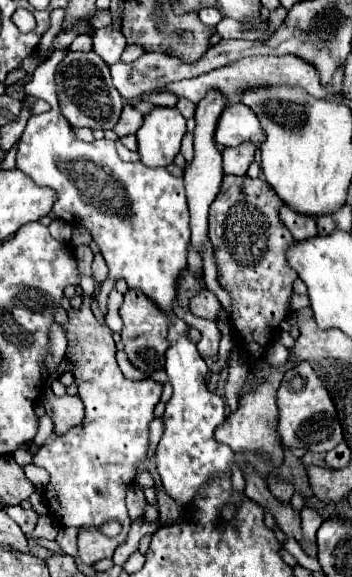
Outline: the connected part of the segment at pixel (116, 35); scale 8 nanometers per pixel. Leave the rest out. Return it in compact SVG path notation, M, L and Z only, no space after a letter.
M114 24L96 30L96 36L94 36L94 52L106 64L112 66L112 64L120 62L120 54L122 54L124 48L126 48L126 38L124 38L124 34Z

